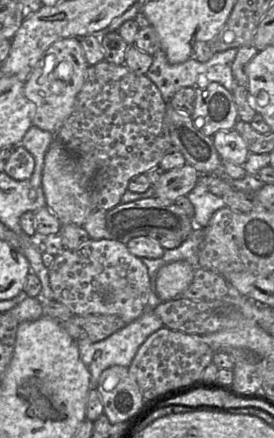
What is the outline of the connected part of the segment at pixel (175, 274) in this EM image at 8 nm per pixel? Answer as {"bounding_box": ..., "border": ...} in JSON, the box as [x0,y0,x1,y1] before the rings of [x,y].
{"bounding_box":[155,261,195,302],"border":[[[175,261],[160,268],[155,280],[155,293],[162,302],[179,298],[194,278],[195,268],[187,261]]]}

